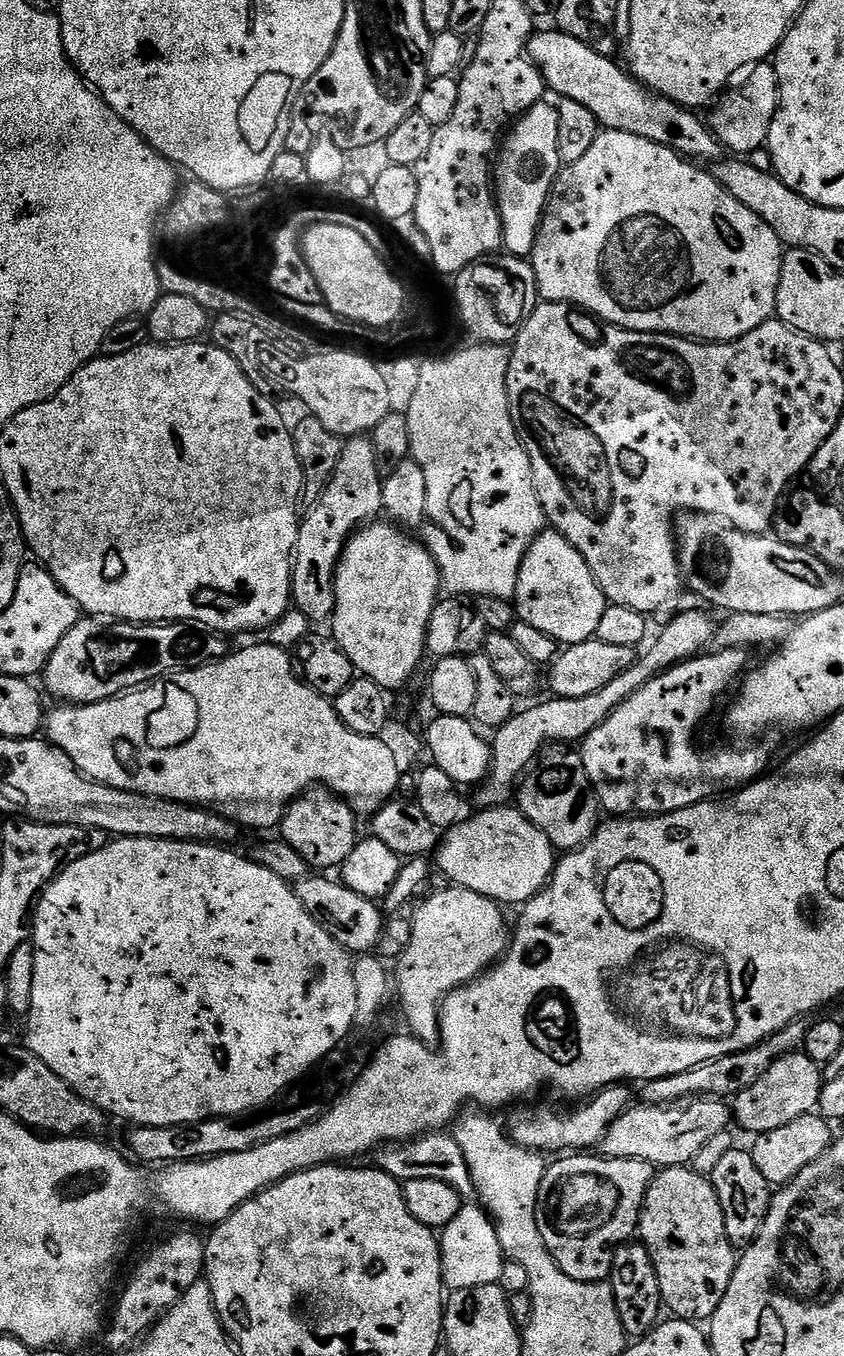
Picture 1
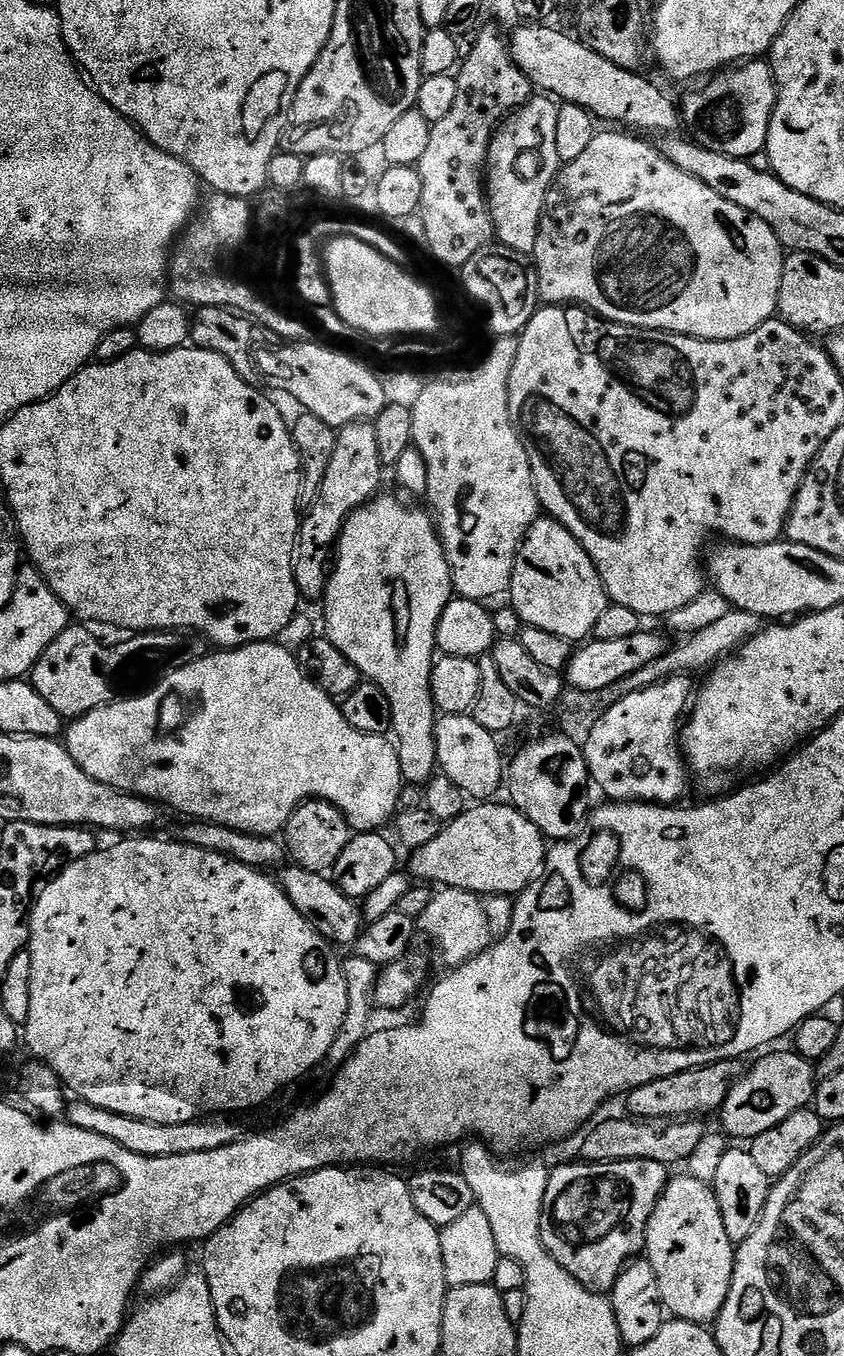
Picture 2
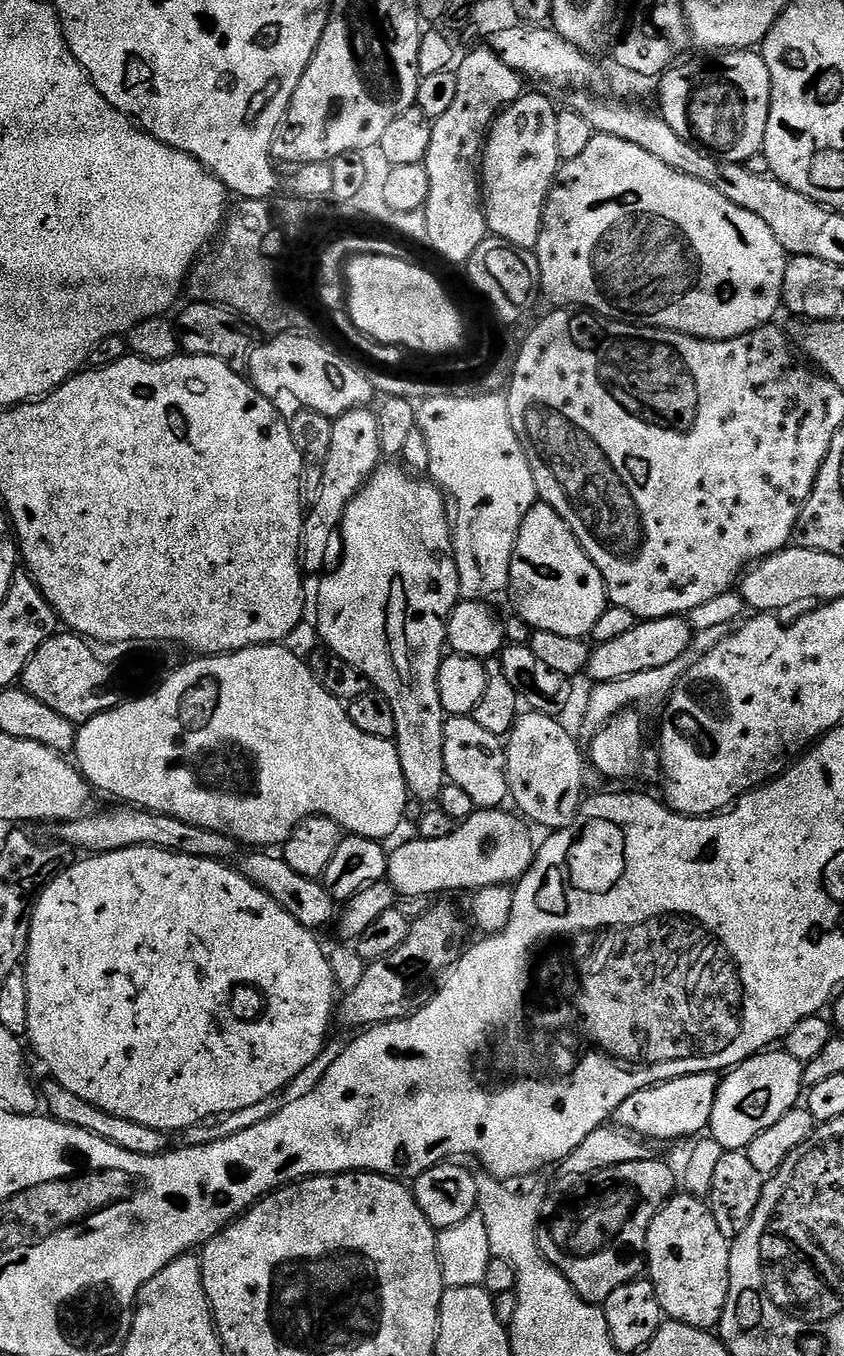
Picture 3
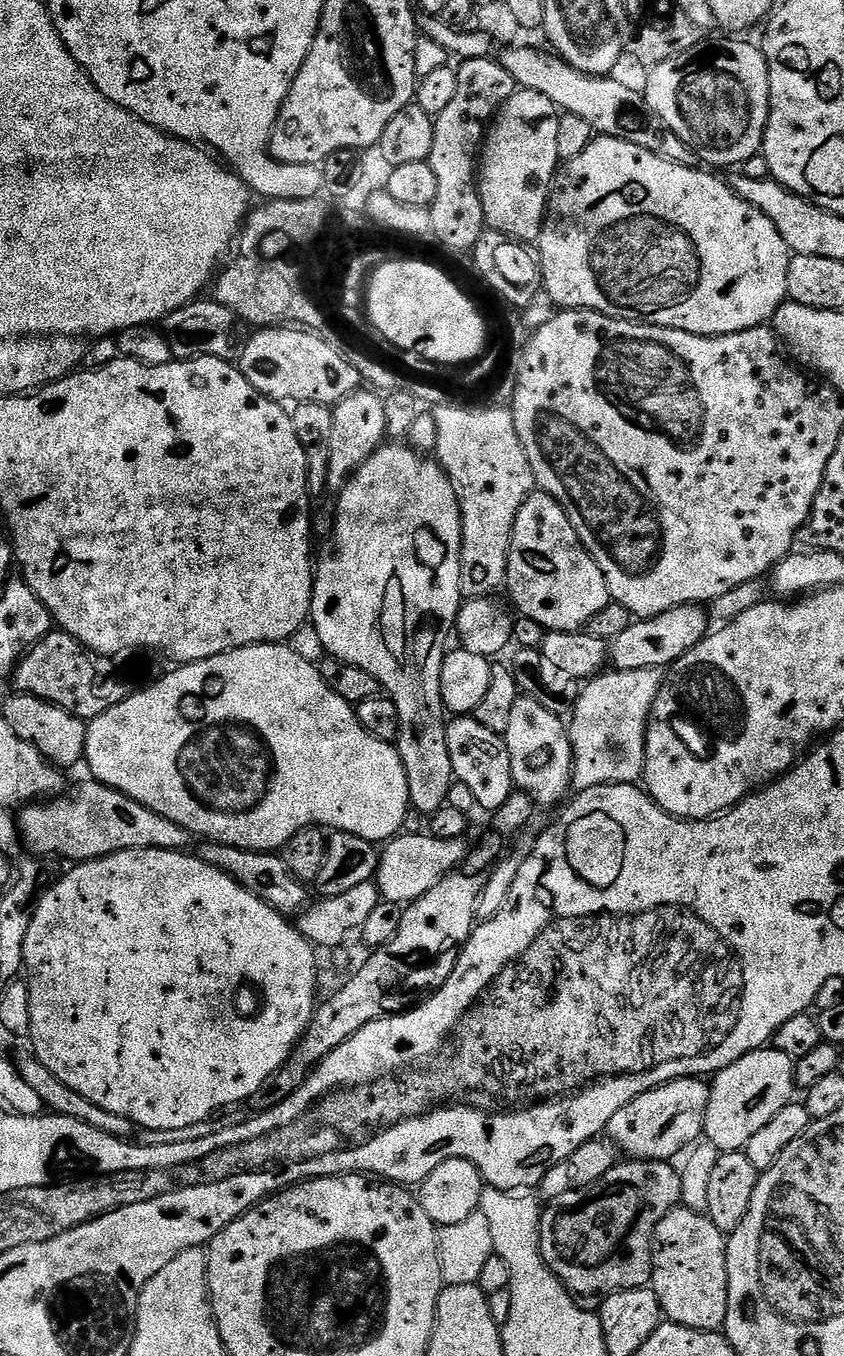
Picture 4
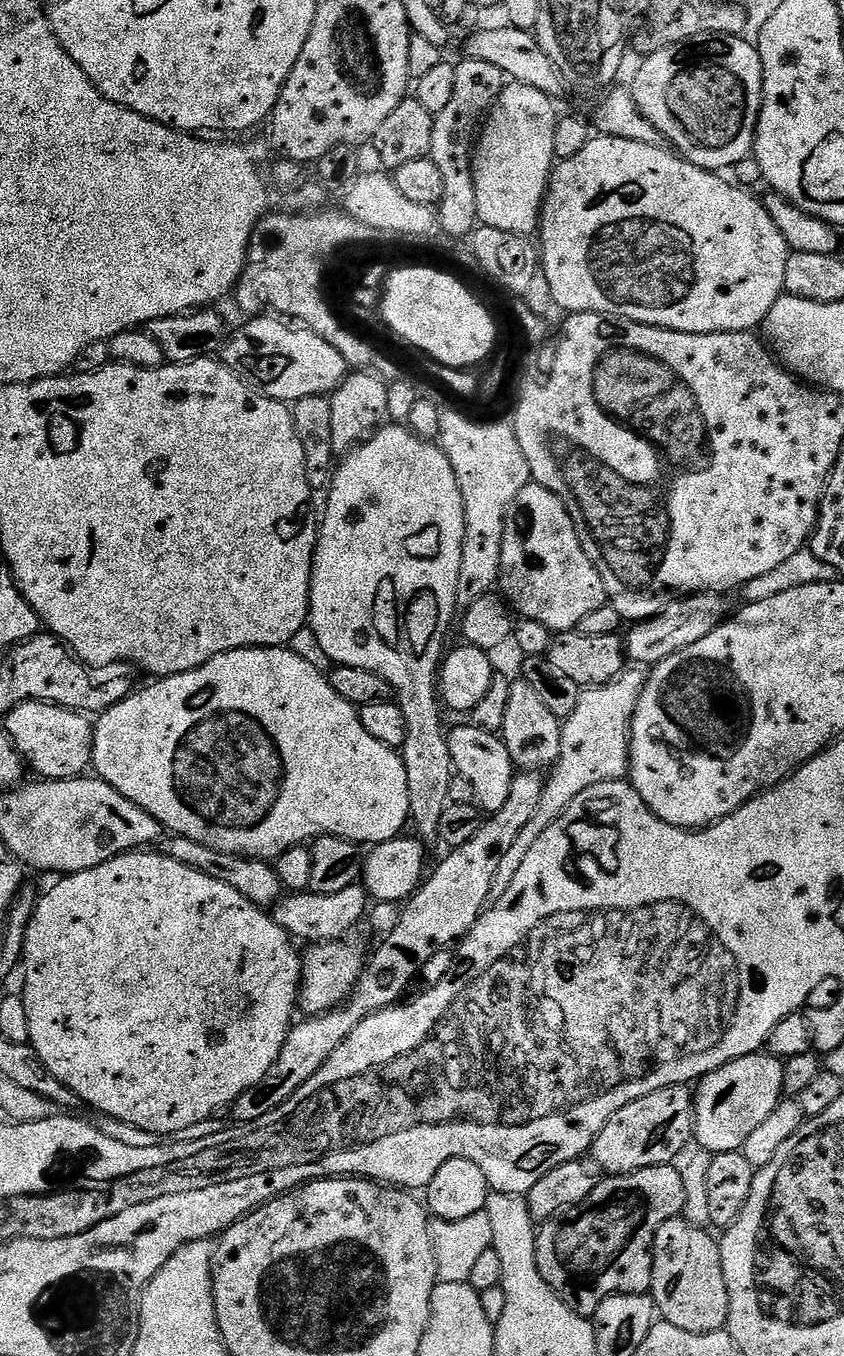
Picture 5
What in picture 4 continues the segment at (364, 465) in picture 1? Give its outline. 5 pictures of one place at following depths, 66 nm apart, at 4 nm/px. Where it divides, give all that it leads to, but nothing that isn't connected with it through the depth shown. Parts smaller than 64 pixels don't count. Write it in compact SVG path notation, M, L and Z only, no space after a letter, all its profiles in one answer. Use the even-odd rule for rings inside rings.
M357 390L342 398L332 408L334 414L334 431L330 434L330 466L328 467L327 491L339 493L355 474L382 447L386 440L386 410L381 393L375 390Z

